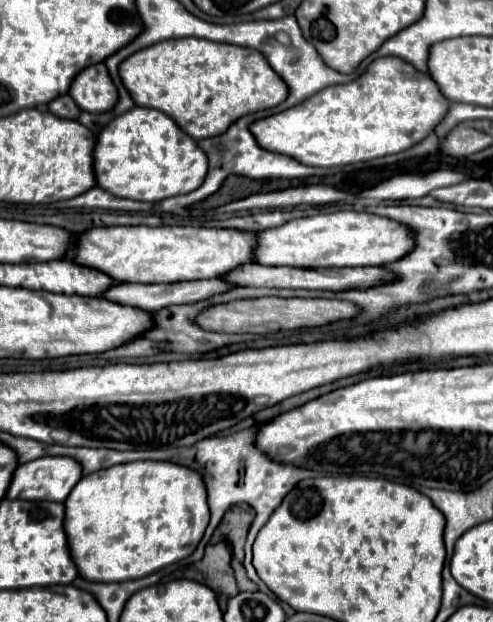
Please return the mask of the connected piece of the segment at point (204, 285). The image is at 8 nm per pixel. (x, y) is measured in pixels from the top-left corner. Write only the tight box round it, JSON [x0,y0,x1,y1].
[105,279,233,311]

